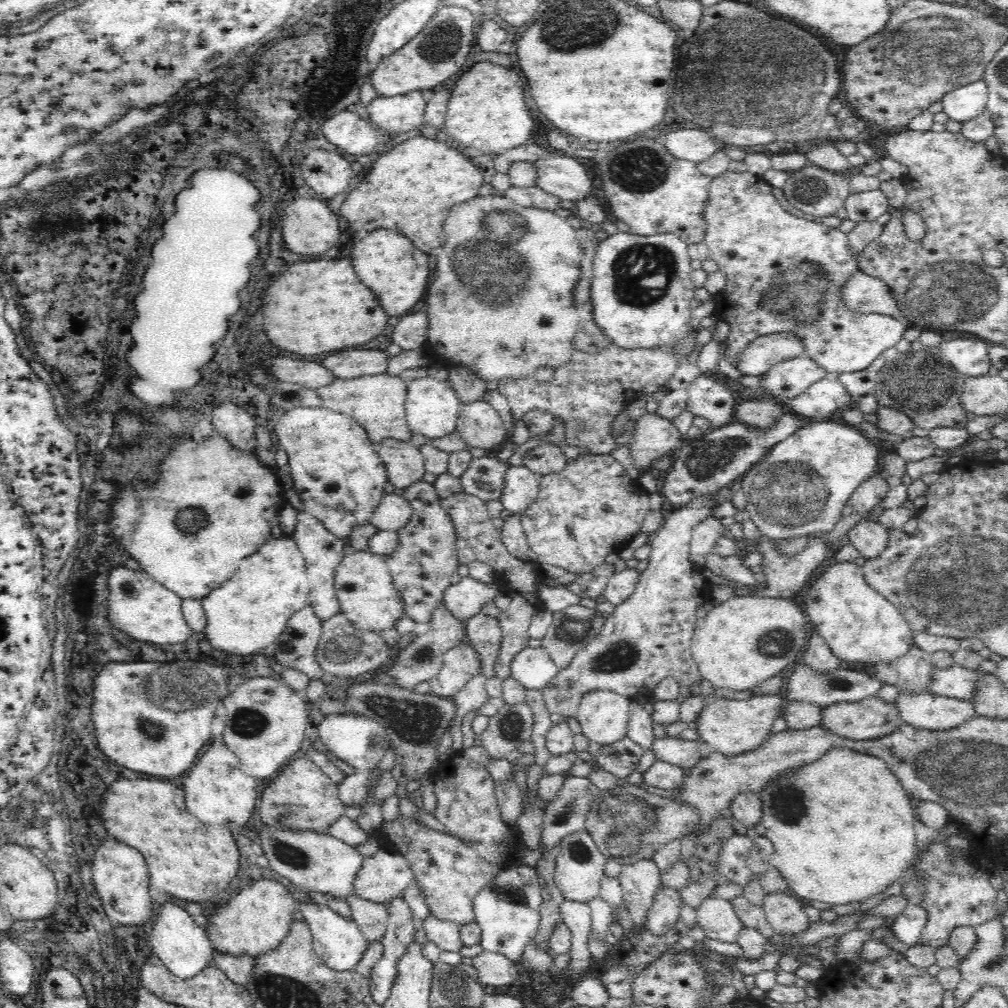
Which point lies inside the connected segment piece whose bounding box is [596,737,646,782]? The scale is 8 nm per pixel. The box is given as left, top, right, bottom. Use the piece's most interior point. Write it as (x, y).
(621, 758)

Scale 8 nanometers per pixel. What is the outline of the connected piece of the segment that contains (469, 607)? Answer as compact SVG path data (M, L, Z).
M465 576L458 584L452 584L444 592L442 604L457 616L458 620L465 621L480 613L481 607L493 601L498 593L499 588L495 583L482 584L472 577Z

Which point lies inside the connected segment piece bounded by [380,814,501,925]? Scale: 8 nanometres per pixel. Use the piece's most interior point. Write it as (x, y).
(450, 874)

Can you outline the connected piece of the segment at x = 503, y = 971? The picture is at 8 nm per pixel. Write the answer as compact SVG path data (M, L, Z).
M483 951L479 956L473 958L472 966L478 971L478 982L488 990L493 987L508 987L519 976L517 963L494 952Z

